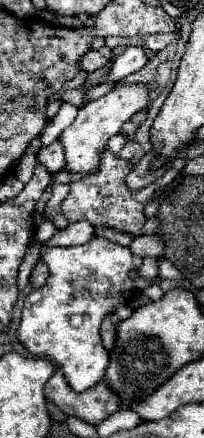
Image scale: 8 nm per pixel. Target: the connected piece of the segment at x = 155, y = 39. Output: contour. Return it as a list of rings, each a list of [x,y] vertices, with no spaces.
[[[167,33],[167,35],[147,35],[145,37],[145,47],[147,49],[151,49],[153,53],[159,53],[159,51],[163,51],[167,45],[171,45],[171,43],[175,43],[179,39],[179,33]]]

